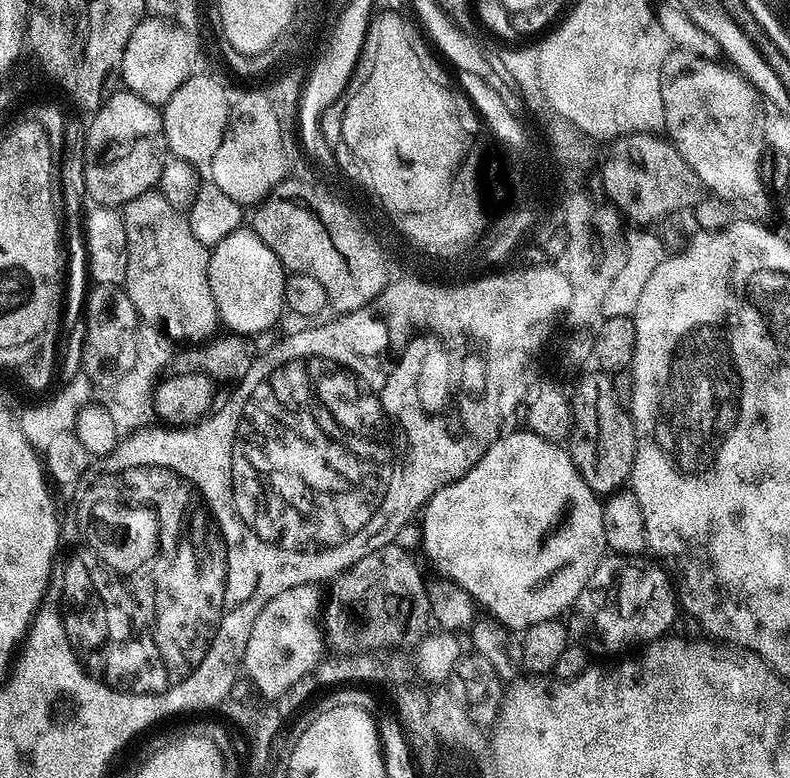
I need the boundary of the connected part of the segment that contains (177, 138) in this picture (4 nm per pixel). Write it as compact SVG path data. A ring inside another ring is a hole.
M189 78L163 105L164 137L171 155L197 166L211 165L224 125L225 102L220 88L210 80Z

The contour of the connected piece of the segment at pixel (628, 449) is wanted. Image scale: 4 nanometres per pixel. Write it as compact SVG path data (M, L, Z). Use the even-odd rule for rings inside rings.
M591 370L576 384L576 393L571 393L572 433L566 447L572 455L578 474L597 494L611 494L629 483L636 457L636 435L629 409L614 398L611 375Z

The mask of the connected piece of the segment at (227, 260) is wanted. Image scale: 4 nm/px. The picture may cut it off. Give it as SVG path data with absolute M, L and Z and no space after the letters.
M241 230L222 238L208 254L210 294L214 294L219 323L229 333L255 337L256 332L272 328L280 320L284 306L286 269L279 258L251 230Z

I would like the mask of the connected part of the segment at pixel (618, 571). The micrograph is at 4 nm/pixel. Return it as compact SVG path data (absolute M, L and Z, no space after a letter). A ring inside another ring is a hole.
M609 555L590 578L578 601L580 616L588 620L588 628L616 652L631 644L647 646L653 640L669 635L678 615L678 597L669 573L651 559Z

